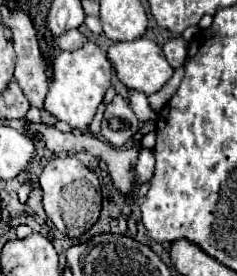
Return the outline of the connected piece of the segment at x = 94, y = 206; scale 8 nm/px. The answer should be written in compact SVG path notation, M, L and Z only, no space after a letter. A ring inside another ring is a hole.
M58 155L54 157L40 175L40 185L44 191L44 211L50 217L50 221L56 225L56 229L72 239L78 239L84 231L88 231L98 215L100 215L100 183L98 177L76 157L72 155Z

